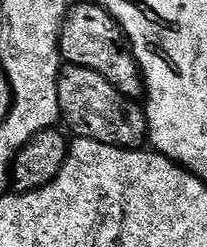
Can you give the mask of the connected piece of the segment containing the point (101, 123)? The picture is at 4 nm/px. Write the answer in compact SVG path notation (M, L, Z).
M67 65L58 76L58 112L61 125L74 138L87 138L121 150L141 147L148 134L143 107L133 106L112 85L114 84L109 79L88 69Z

